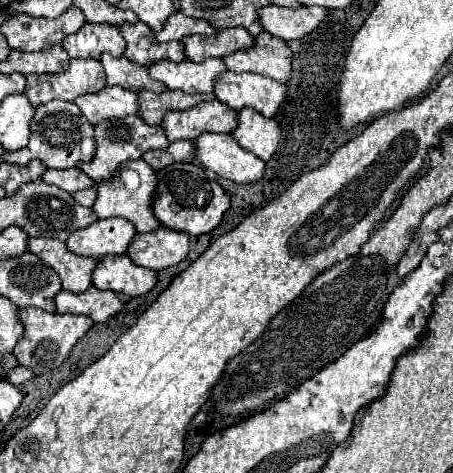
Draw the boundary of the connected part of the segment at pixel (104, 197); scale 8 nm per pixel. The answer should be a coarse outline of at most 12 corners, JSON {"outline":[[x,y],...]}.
{"outline":[[133,162],[141,184],[125,190],[117,180],[101,182],[93,212],[121,216],[137,232],[163,224],[153,214],[157,174]]}

